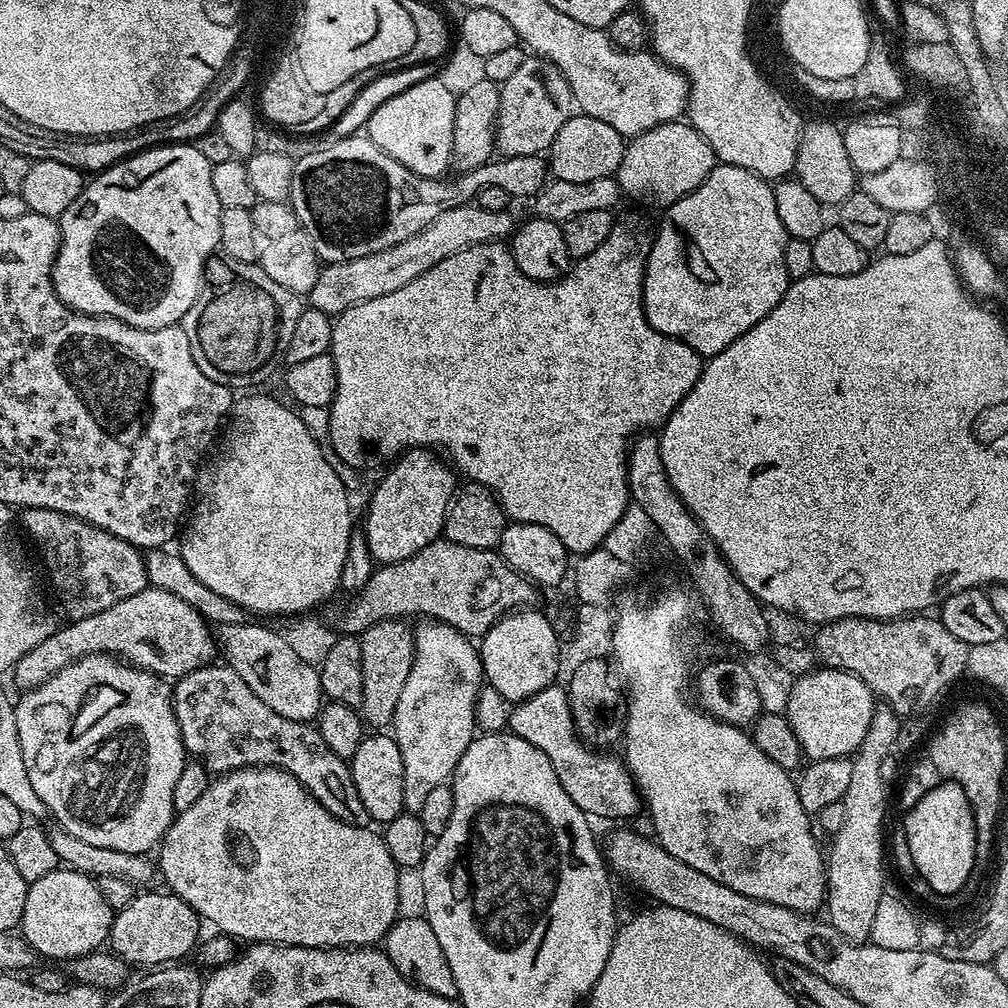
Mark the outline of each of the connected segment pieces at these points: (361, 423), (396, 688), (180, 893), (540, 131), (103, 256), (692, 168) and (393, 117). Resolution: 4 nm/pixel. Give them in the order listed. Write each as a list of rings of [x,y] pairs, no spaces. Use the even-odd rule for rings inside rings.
[[[620,226],[613,227],[606,242],[602,242],[594,254],[575,261],[559,280],[551,282],[526,278],[526,274],[518,270],[518,262],[514,262],[507,243],[475,244],[466,250],[458,250],[458,254],[450,254],[450,258],[442,258],[442,262],[430,266],[426,274],[418,274],[414,282],[406,282],[406,286],[401,286],[399,290],[350,306],[335,317],[332,326],[330,355],[336,367],[336,393],[327,415],[328,440],[332,443],[334,456],[336,451],[335,459],[341,465],[364,468],[379,456],[396,458],[402,450],[410,448],[440,450],[444,447],[443,455],[450,461],[451,467],[461,477],[468,476],[464,478],[488,489],[499,500],[509,521],[546,526],[546,530],[558,534],[562,546],[566,546],[572,554],[599,549],[630,503],[630,441],[645,430],[656,430],[663,425],[698,382],[705,365],[705,361],[690,346],[686,346],[686,342],[662,335],[648,321],[644,313],[644,267],[647,264],[646,244],[640,241],[639,230],[628,228],[623,232]]]
[[[400,618],[378,621],[362,632],[358,639],[362,650],[362,702],[359,713],[365,725],[380,730],[391,725],[402,686],[406,686],[406,674],[410,674],[412,660],[416,657],[414,632]]]
[[[253,766],[251,768],[235,768],[233,772],[226,772],[217,775],[215,779],[209,783],[208,789],[202,794],[200,798],[188,810],[179,813],[173,819],[172,825],[168,827],[168,833],[164,836],[164,839],[160,841],[158,845],[158,853],[160,852],[160,864],[158,860],[158,872],[164,875],[167,891],[172,895],[182,898],[182,902],[186,902],[191,908],[196,911],[201,918],[201,921],[210,923],[216,927],[217,933],[225,936],[235,938],[237,941],[248,940],[244,942],[259,942],[261,944],[293,944],[294,946],[302,946],[303,948],[347,948],[349,946],[376,946],[383,941],[385,934],[390,930],[390,926],[398,919],[398,913],[400,908],[400,880],[398,875],[398,869],[394,858],[390,858],[390,850],[386,846],[383,835],[379,831],[371,832],[372,828],[368,826],[361,826],[358,824],[347,824],[342,822],[338,818],[334,818],[334,814],[330,814],[330,810],[326,810],[326,806],[322,806],[322,802],[318,802],[311,794],[304,789],[298,782],[298,778],[294,778],[286,770],[281,768],[270,768],[267,766]]]
[[[525,58],[522,66],[511,78],[500,85],[500,112],[496,115],[495,151],[501,157],[540,156],[551,149],[558,130],[563,126],[566,112],[556,105],[554,97],[548,93],[539,72],[546,67],[540,58]]]
[[[169,142],[163,146],[141,150],[135,156],[129,156],[127,160],[120,161],[113,168],[106,168],[103,172],[93,175],[91,179],[84,185],[84,189],[78,194],[78,198],[74,198],[74,202],[70,202],[70,206],[58,218],[60,225],[60,250],[56,254],[56,265],[52,268],[52,285],[56,287],[58,298],[68,307],[73,308],[75,312],[82,312],[85,316],[109,316],[115,320],[126,322],[135,328],[165,328],[171,324],[179,325],[184,319],[186,310],[190,310],[190,306],[194,302],[194,298],[198,298],[198,290],[200,282],[204,279],[204,264],[208,261],[209,256],[213,255],[220,246],[220,210],[221,206],[218,202],[218,194],[214,194],[214,182],[210,182],[210,174],[212,173],[212,164],[206,160],[205,155],[200,154],[192,142]]]
[[[677,119],[631,137],[614,178],[627,199],[629,196],[640,204],[666,210],[671,204],[686,198],[686,194],[702,186],[717,163],[714,150],[708,145],[706,138],[702,138],[702,134],[698,134],[698,130],[694,130],[691,124]]]
[[[429,78],[402,90],[390,102],[382,102],[369,118],[366,135],[379,148],[386,150],[390,158],[402,162],[414,174],[440,178],[453,163],[454,106],[457,95],[446,90],[438,78]]]

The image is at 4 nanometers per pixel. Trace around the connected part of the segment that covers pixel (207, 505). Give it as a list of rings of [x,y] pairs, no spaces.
[[[248,396],[245,400],[235,401],[230,419],[227,421],[228,429],[226,424],[211,453],[212,461],[210,456],[207,463],[197,471],[194,488],[198,496],[200,492],[200,505],[197,506],[196,513],[194,508],[191,513],[192,521],[190,516],[187,523],[183,525],[182,535],[179,537],[181,540],[178,553],[189,567],[190,574],[203,586],[214,590],[214,593],[220,594],[222,598],[236,603],[249,614],[261,612],[264,616],[288,616],[291,612],[304,612],[307,608],[322,603],[339,586],[340,579],[344,576],[344,563],[348,560],[348,539],[352,536],[352,508],[348,505],[348,492],[344,489],[344,480],[336,473],[337,465],[330,459],[329,453],[327,451],[324,453],[320,449],[319,442],[312,437],[311,430],[304,425],[303,418],[299,416],[301,413],[295,407],[292,408],[287,408],[282,401],[275,400],[272,396]]]

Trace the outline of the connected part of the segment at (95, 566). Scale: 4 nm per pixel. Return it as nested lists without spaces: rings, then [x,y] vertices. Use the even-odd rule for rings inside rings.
[[[26,508],[18,520],[40,547],[40,556],[69,621],[98,614],[149,587],[145,557],[130,542],[58,510]]]

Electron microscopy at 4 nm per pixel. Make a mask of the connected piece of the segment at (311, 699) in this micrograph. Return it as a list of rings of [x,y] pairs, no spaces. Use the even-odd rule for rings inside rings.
[[[254,622],[221,624],[218,628],[218,644],[222,656],[224,652],[223,659],[227,667],[234,669],[242,682],[246,682],[246,686],[250,686],[250,690],[254,690],[254,694],[258,694],[258,698],[270,706],[270,710],[291,720],[312,722],[319,717],[322,693],[317,665],[307,664],[298,658],[284,634]]]

